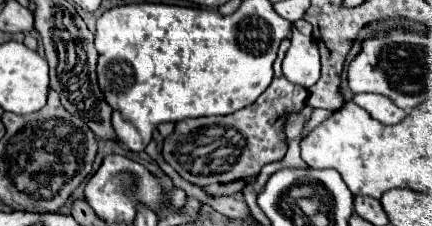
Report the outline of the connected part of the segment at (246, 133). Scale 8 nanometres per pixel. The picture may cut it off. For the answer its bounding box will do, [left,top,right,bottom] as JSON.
[162,40,308,186]

